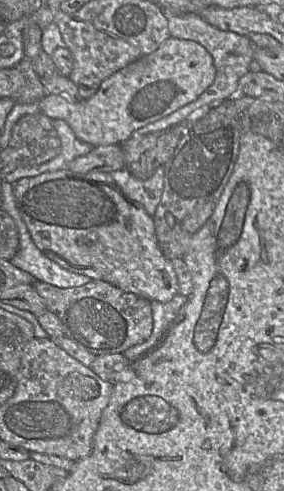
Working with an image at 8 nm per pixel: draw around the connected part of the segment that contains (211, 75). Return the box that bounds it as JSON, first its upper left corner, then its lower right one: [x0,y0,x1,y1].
[39,37,215,147]

